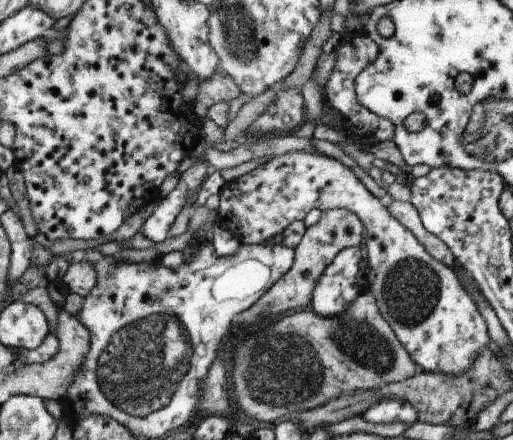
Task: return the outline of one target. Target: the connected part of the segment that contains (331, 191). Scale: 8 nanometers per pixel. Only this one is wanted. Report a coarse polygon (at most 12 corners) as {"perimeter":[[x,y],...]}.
{"perimeter":[[328,154],[223,182],[215,224],[274,244],[311,209],[366,232],[378,313],[418,370],[492,346],[454,270]]}

